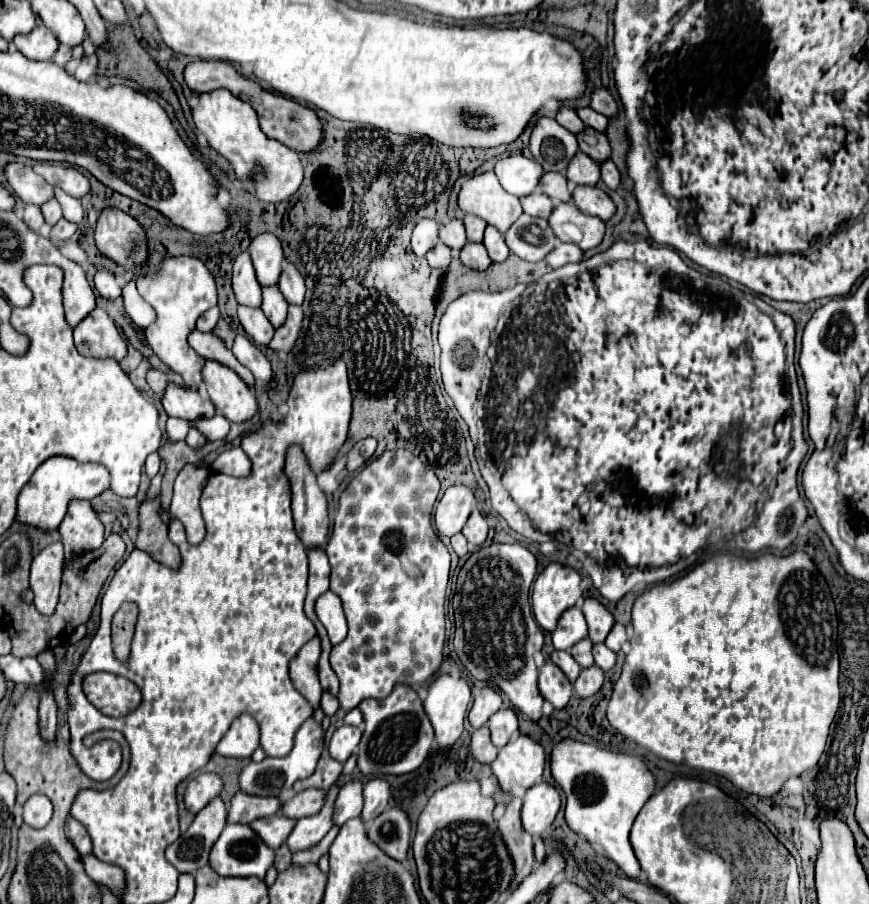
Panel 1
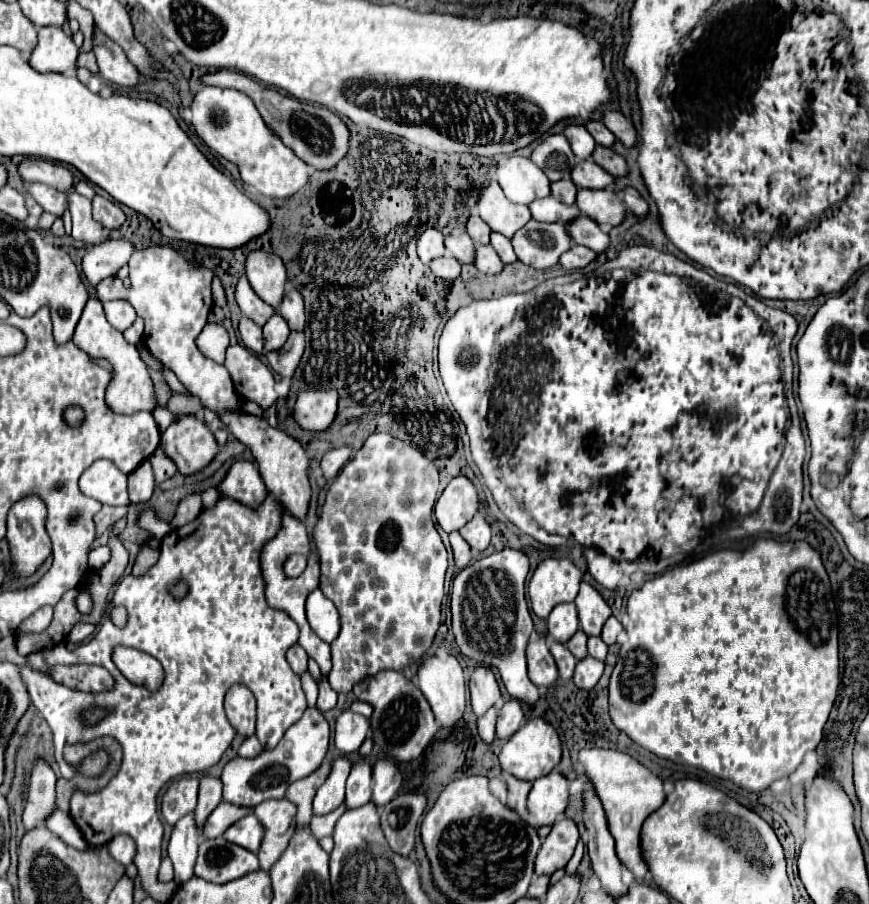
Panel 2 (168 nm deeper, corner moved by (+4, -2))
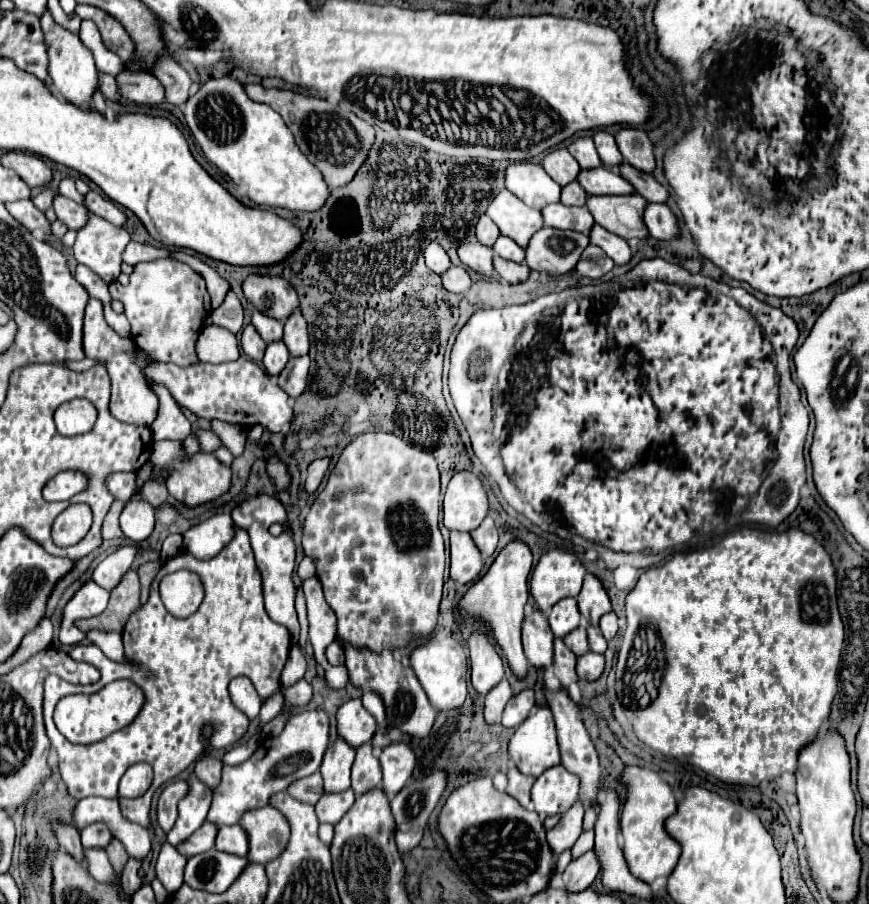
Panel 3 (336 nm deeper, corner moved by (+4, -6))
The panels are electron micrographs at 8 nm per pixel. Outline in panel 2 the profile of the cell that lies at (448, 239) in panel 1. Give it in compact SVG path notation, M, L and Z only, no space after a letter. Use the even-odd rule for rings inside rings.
M467 233L459 235L459 237L451 237L449 247L451 247L451 253L455 255L455 259L459 263L471 263L473 261L473 241Z

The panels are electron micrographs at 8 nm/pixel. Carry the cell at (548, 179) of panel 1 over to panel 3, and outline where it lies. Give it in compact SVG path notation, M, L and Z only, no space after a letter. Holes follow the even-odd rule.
M577 181L565 185L563 191L561 191L561 203L563 203L563 205L577 205L577 207L583 207L583 205L587 203L587 197L589 197L589 195L585 193L585 189L583 189Z

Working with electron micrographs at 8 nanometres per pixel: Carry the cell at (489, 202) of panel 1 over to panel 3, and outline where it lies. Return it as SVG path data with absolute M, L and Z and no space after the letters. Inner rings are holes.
M503 189L489 205L487 215L497 223L503 235L511 237L519 247L527 247L531 235L543 227L543 215L523 205L511 191Z

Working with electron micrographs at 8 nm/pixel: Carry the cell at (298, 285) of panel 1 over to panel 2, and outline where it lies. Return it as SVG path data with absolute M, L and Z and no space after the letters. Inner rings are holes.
M289 289L283 297L283 303L279 305L279 313L287 319L291 329L303 329L305 327L305 309L303 309L303 297L299 291Z

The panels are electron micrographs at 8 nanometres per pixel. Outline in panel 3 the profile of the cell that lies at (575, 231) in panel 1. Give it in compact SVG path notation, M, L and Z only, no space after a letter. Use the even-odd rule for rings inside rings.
M593 225L593 229L591 229L591 243L599 245L617 265L625 265L633 257L633 251L631 251L629 243L625 239L621 239L619 235L609 233L601 225Z

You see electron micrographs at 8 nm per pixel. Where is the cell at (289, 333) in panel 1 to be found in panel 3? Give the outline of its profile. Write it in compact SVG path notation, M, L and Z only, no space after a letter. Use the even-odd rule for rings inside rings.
M303 355L289 359L287 367L277 377L277 383L291 399L295 399L305 391L307 377L309 377L309 357Z

